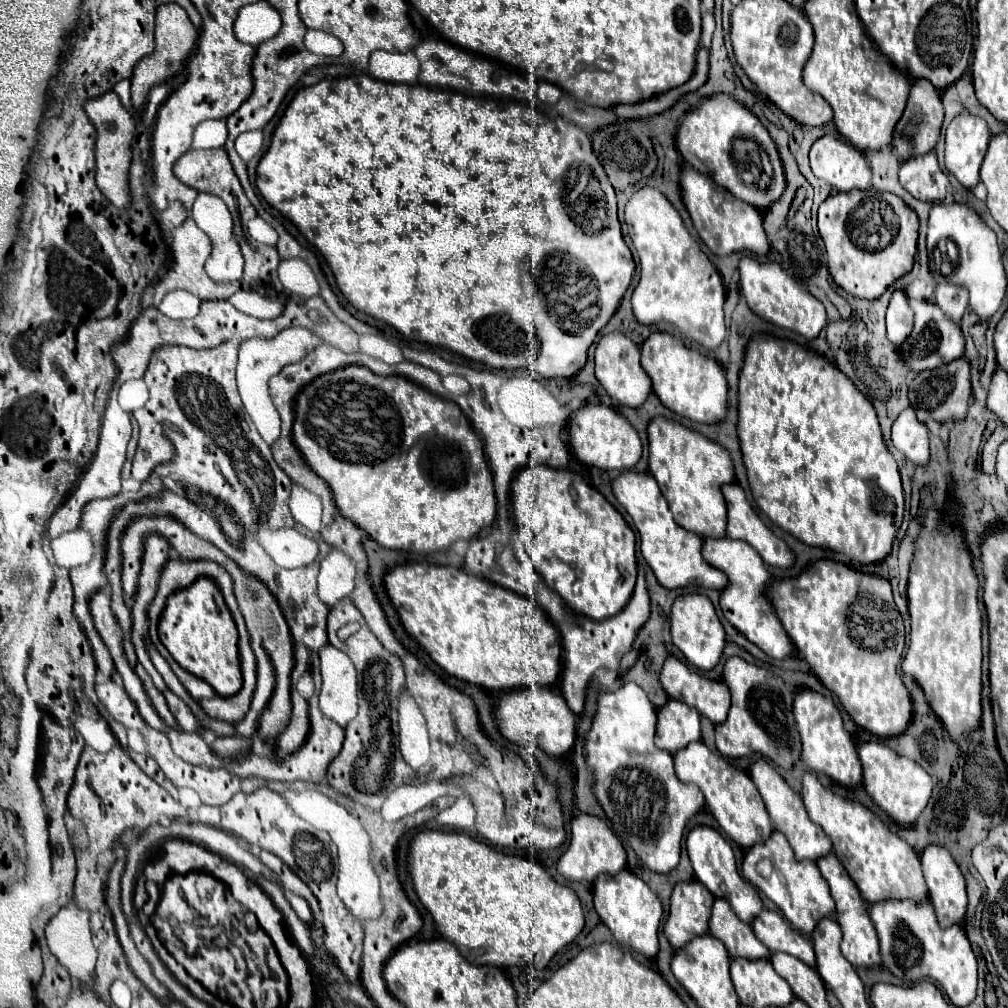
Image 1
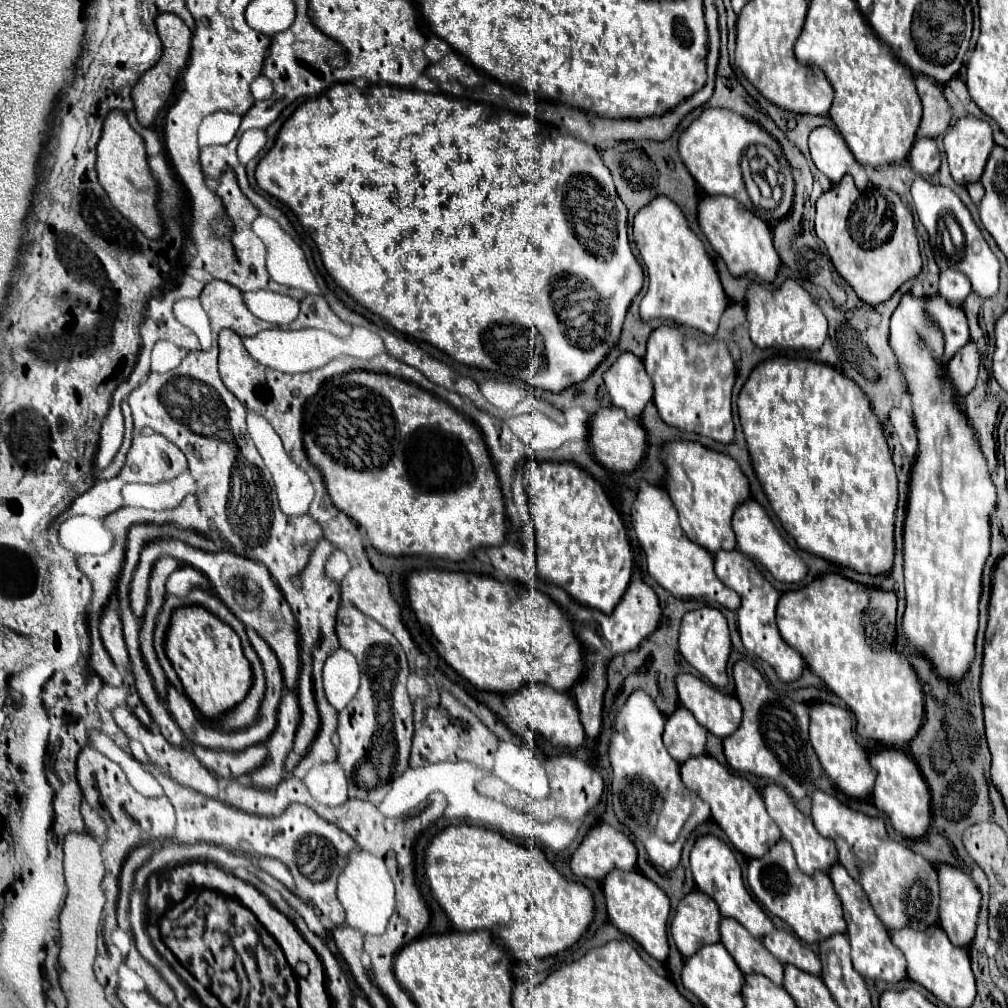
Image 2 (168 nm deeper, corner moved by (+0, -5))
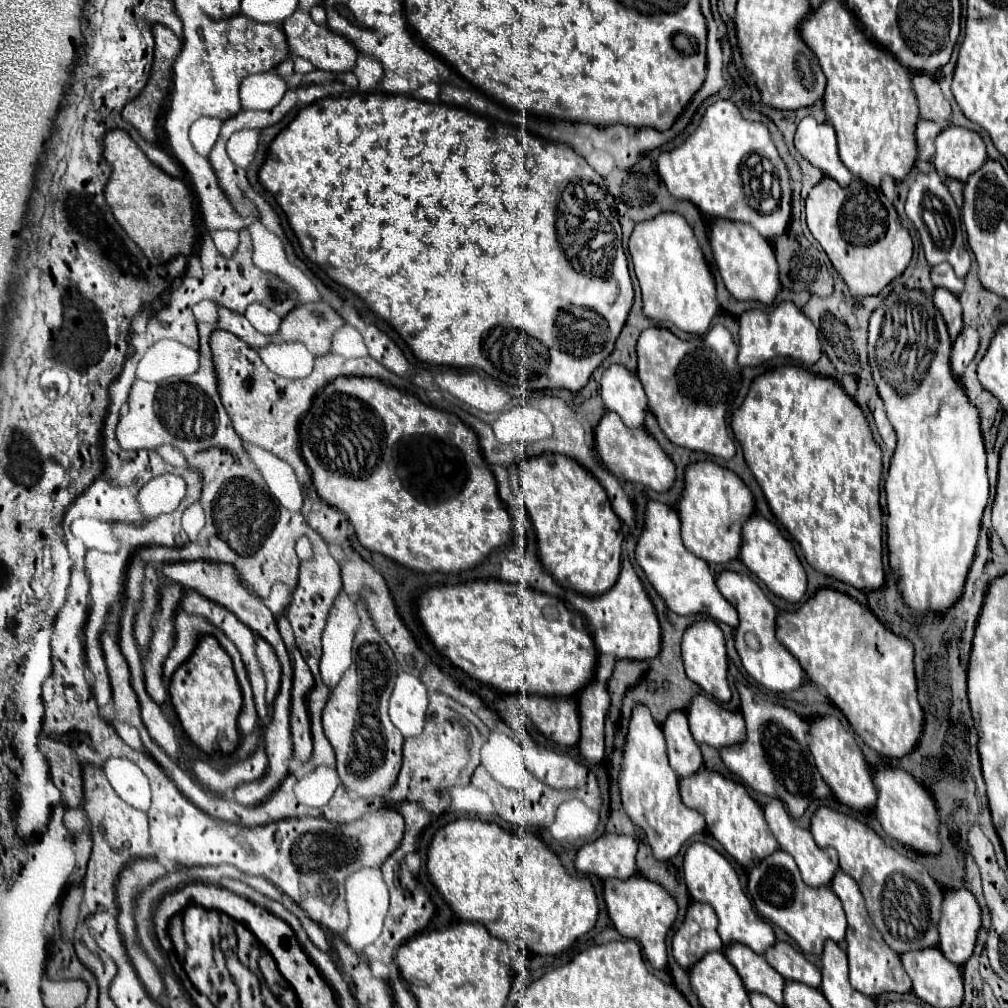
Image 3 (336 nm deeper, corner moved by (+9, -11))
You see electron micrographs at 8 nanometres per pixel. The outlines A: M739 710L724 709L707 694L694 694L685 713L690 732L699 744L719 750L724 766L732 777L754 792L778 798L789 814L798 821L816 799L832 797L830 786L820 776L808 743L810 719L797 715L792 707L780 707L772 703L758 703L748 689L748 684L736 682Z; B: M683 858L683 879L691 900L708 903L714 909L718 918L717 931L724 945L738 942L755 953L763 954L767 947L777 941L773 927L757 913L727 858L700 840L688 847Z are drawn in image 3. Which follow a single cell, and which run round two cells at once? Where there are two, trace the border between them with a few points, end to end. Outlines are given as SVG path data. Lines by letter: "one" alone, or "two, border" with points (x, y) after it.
A: two, border (738, 710), (741, 712), (744, 722), (744, 738), (733, 744), (723, 746), (719, 750)
B: one

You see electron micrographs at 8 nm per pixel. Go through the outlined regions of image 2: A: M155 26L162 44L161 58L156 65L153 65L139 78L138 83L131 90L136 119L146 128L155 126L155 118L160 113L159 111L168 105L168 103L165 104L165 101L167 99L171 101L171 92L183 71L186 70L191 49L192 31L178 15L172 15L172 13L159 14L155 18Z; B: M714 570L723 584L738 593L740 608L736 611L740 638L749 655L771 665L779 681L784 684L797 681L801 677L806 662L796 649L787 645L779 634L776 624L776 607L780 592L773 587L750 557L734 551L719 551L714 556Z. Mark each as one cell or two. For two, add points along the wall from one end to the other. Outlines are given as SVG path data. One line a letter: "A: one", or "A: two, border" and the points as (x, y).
A: one
B: one

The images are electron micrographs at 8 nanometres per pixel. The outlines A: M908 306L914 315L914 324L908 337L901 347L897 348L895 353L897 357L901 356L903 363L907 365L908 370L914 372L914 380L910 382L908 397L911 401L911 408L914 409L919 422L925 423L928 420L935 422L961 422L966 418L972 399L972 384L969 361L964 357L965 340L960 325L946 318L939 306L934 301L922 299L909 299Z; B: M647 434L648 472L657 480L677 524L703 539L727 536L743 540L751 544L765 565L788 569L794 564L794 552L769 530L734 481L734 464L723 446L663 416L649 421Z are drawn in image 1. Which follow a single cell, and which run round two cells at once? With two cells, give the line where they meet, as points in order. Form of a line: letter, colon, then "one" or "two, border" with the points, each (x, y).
A: two, border (963, 357), (957, 357), (933, 369), (926, 369), (914, 375)
B: two, border (734, 482), (726, 483), (720, 489), (726, 508), (726, 535)

